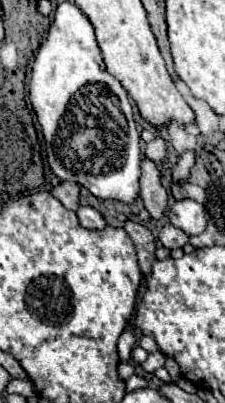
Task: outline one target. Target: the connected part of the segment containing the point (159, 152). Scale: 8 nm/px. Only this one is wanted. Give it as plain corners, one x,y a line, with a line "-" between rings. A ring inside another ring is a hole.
154,138
152,142
146,144
144,154
146,154
150,160
154,160
154,162
162,162
164,156
166,156
166,142
164,142
162,138

